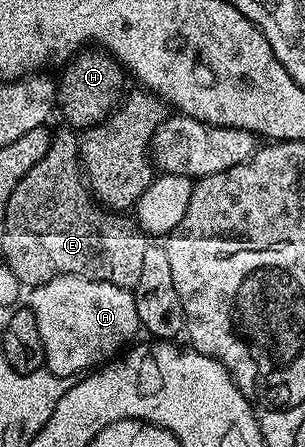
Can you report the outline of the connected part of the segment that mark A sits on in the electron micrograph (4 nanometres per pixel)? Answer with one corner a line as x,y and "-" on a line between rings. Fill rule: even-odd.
65,273
49,278
33,291
30,301
49,373
69,379
87,374
115,358
138,333
140,320
133,290

